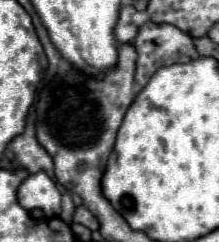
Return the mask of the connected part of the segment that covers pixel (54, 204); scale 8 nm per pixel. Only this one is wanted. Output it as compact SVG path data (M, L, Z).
M39 171L37 175L29 175L19 187L19 203L25 209L41 209L47 217L57 217L61 213L61 193L55 181Z

